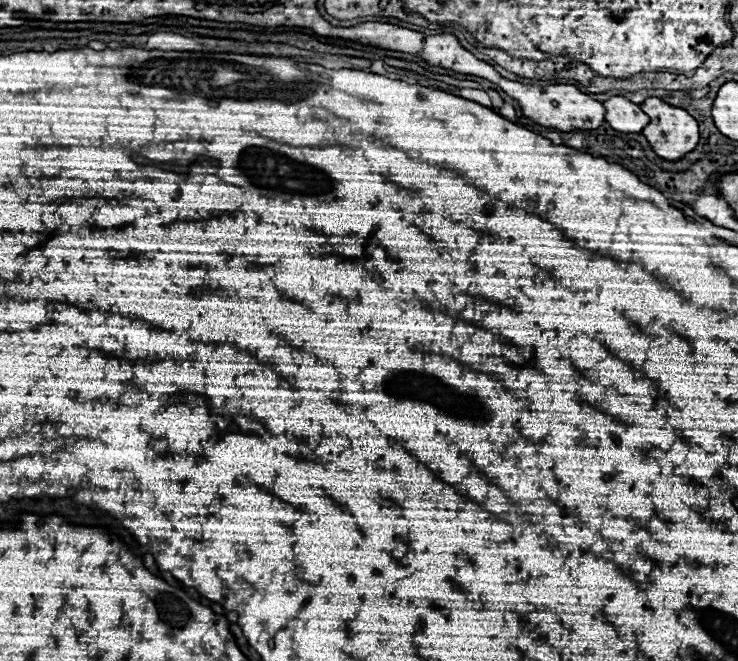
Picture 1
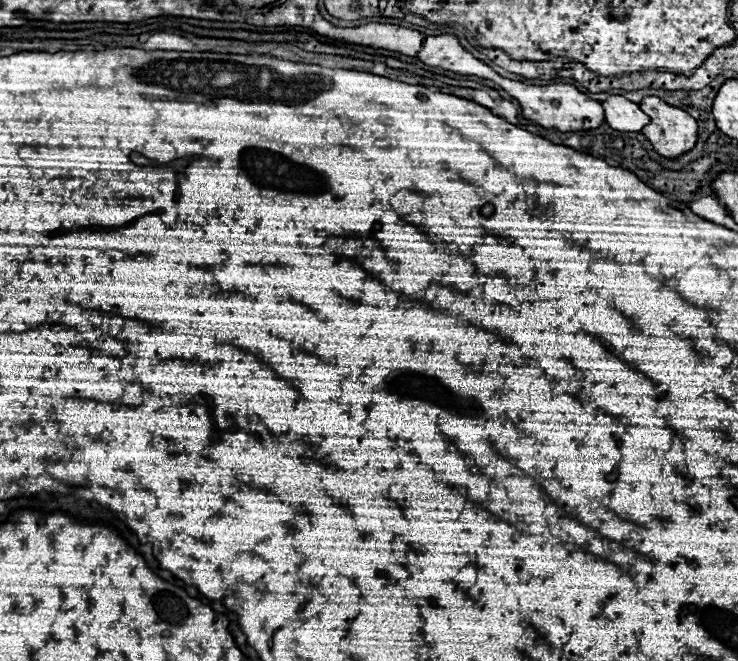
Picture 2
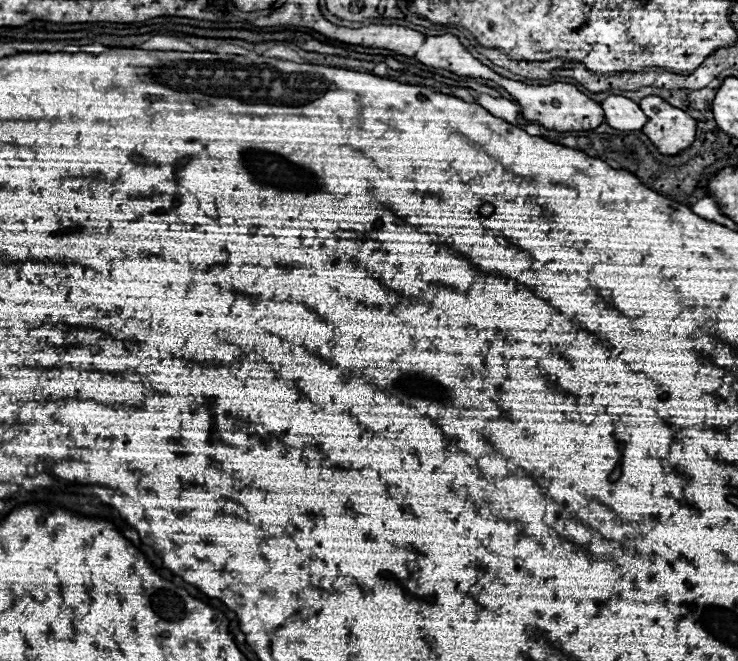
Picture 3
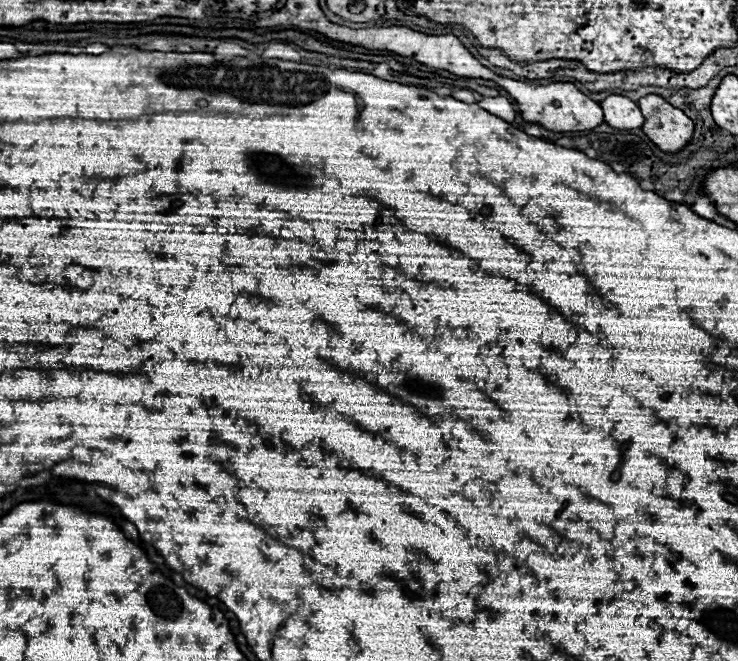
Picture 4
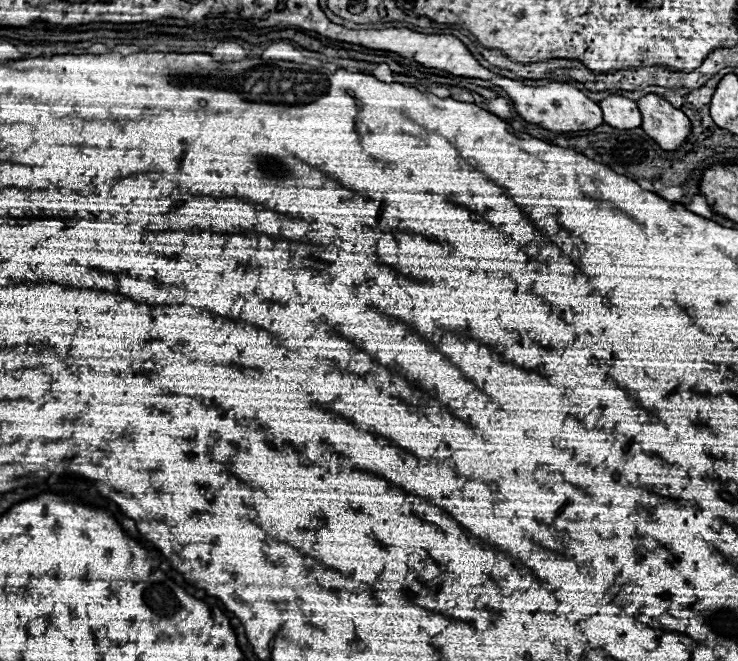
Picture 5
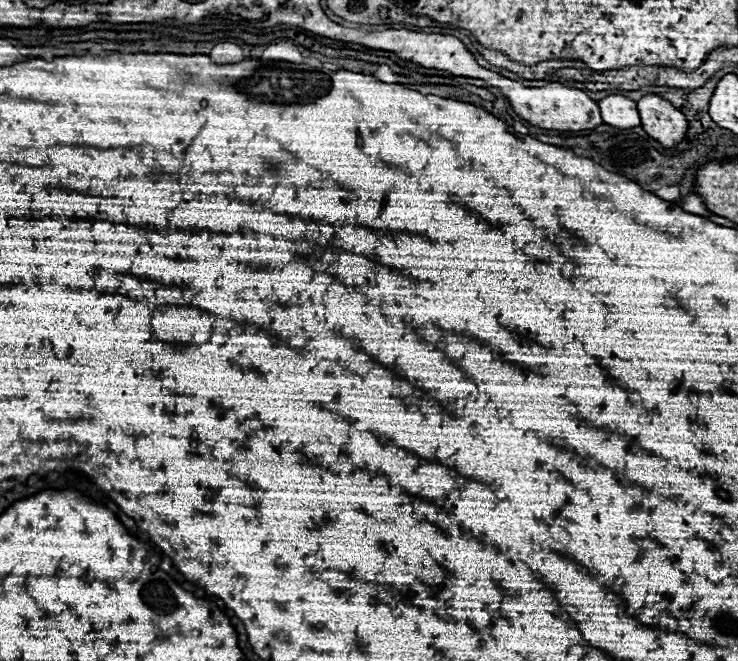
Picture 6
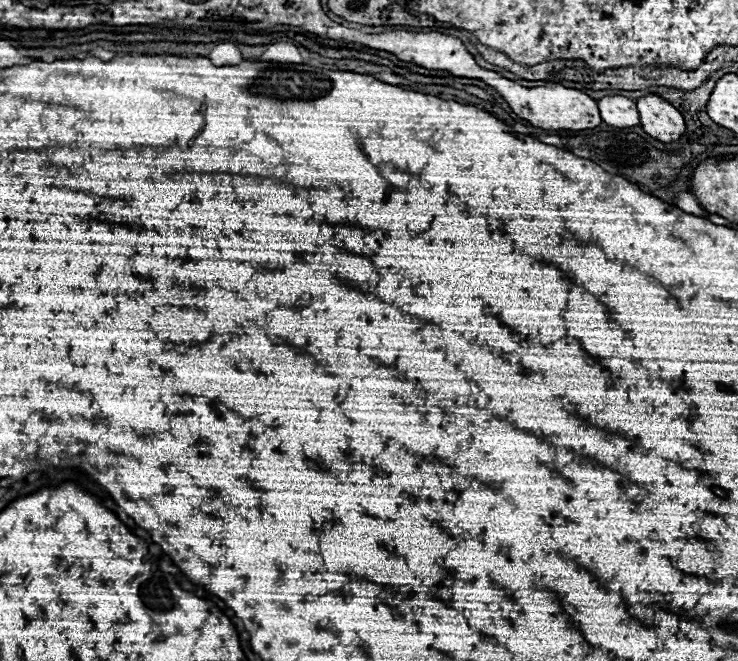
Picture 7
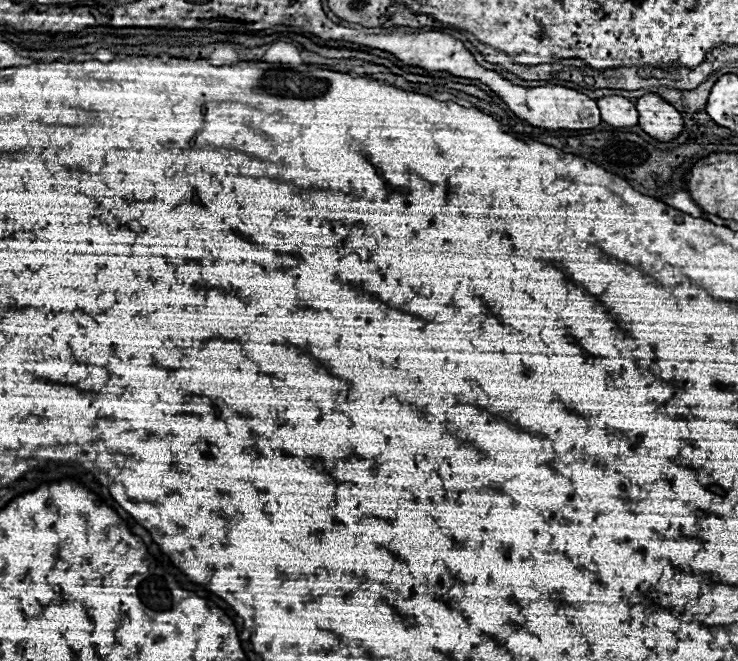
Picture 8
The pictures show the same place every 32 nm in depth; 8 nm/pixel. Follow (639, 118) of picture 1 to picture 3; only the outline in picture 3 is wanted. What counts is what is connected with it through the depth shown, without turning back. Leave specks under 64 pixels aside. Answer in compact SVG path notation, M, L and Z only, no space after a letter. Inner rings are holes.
M608 96L602 102L604 114L606 114L606 122L616 128L616 130L642 130L646 124L646 116L642 114L640 106L624 96Z

